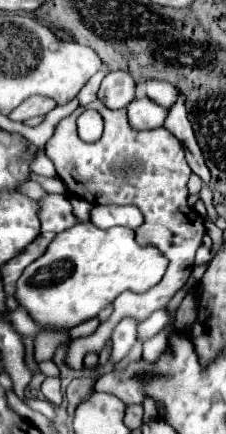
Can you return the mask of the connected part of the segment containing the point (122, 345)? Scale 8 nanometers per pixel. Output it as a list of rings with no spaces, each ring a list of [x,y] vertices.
[[[123,319],[123,321],[115,327],[115,331],[113,331],[113,335],[111,335],[111,357],[109,357],[109,361],[107,361],[105,371],[109,371],[109,369],[115,367],[121,359],[127,357],[127,353],[131,351],[133,343],[135,343],[135,339],[137,339],[137,325],[139,325],[139,321],[135,321],[135,319]]]

